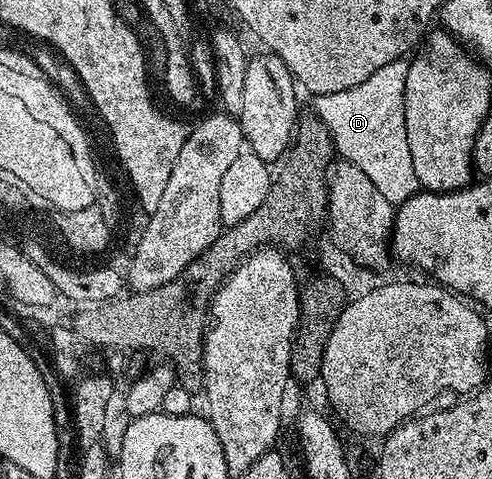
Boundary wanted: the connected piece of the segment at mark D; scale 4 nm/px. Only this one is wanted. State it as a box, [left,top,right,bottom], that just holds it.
[314,59,420,206]

